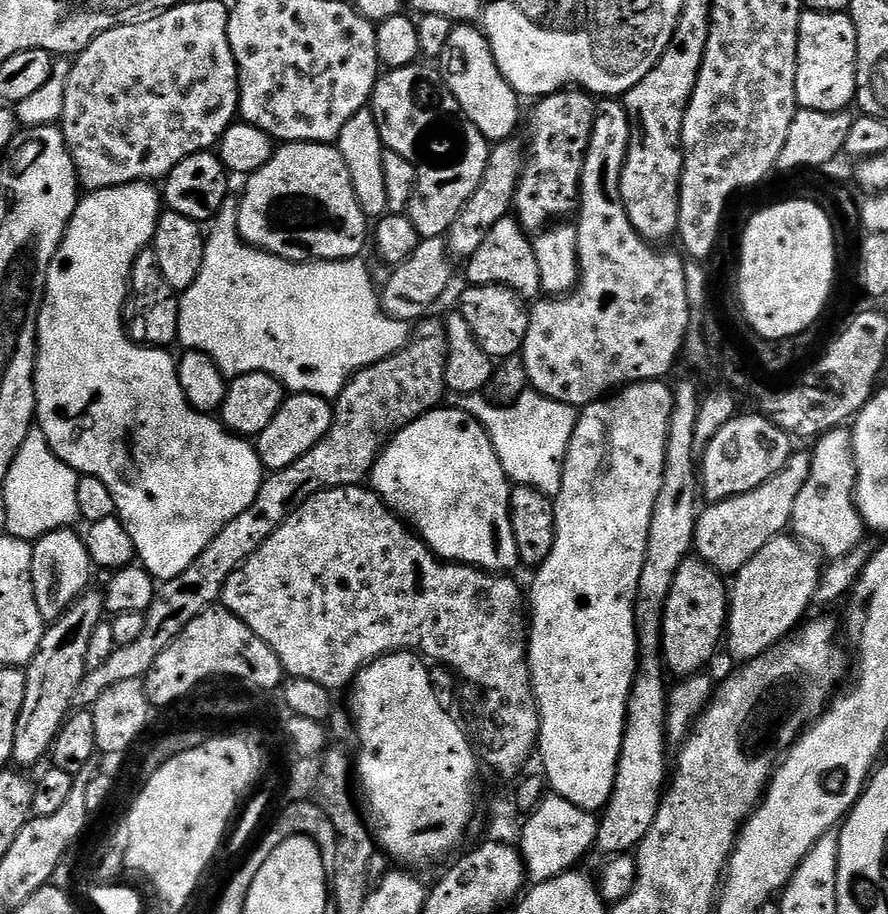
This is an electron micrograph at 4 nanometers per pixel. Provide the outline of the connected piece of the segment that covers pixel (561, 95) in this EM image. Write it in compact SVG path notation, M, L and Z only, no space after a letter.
M561 90L541 96L535 101L532 113L527 113L526 128L532 131L532 145L526 148L524 170L520 174L520 184L516 187L514 215L520 221L524 231L539 234L553 222L563 221L577 211L580 198L580 179L582 166L586 158L586 150L590 146L590 134L596 117L597 101L583 90Z

